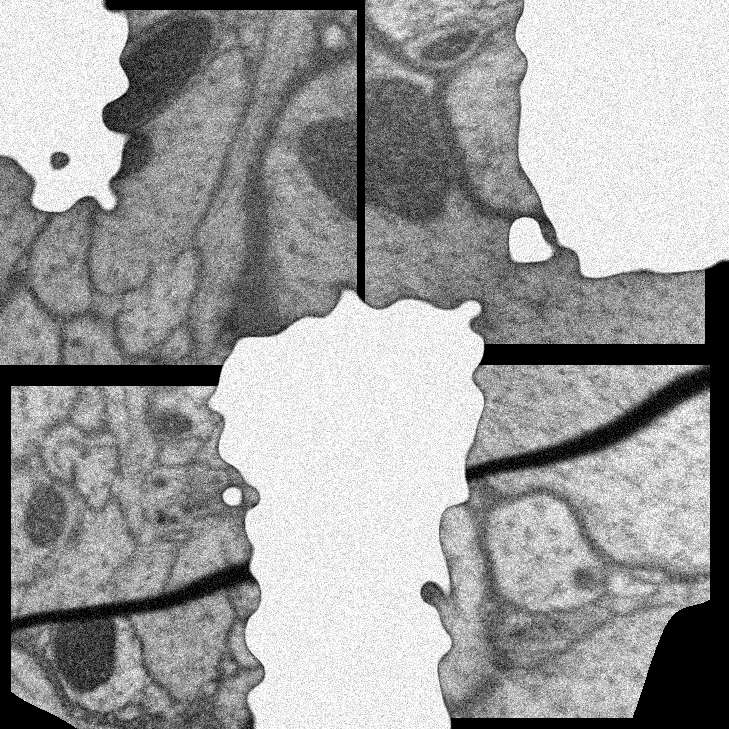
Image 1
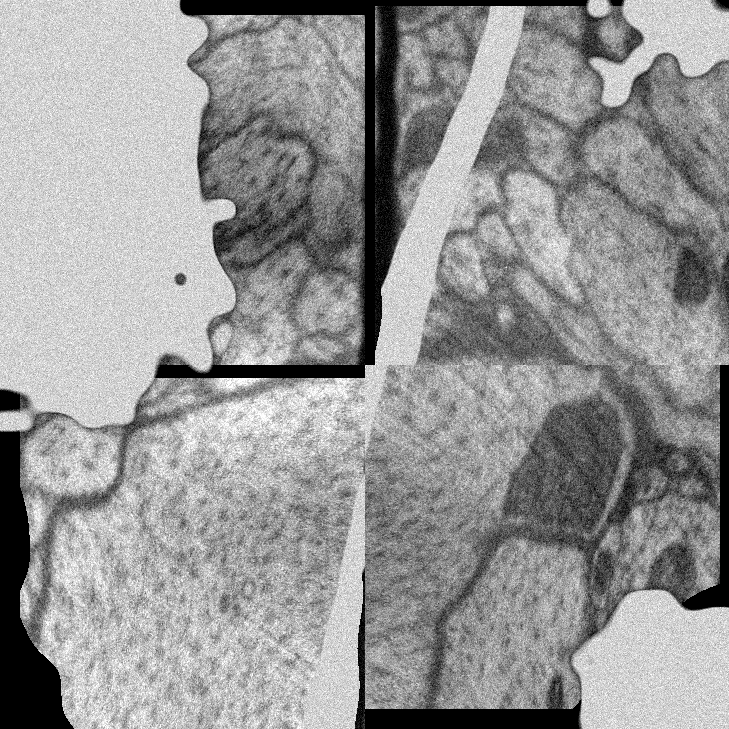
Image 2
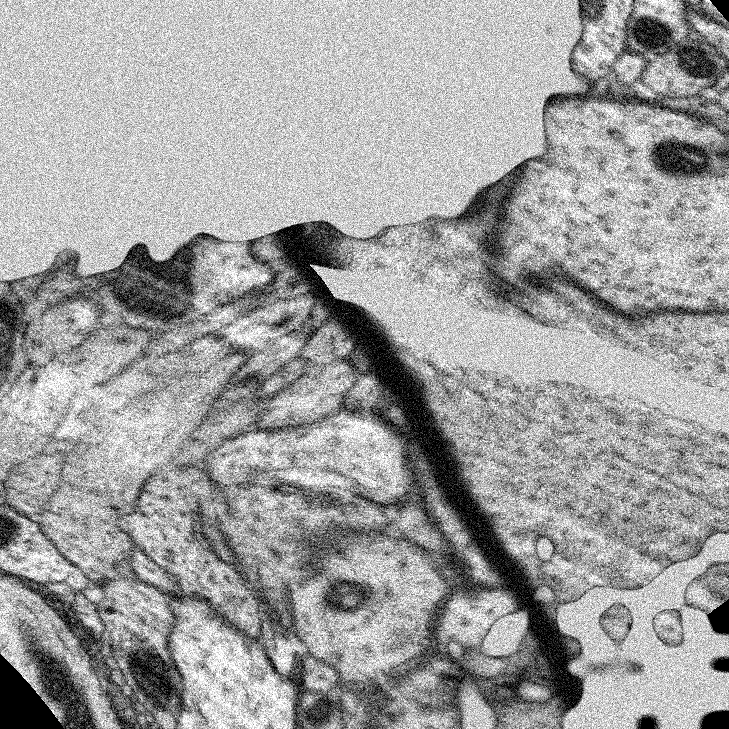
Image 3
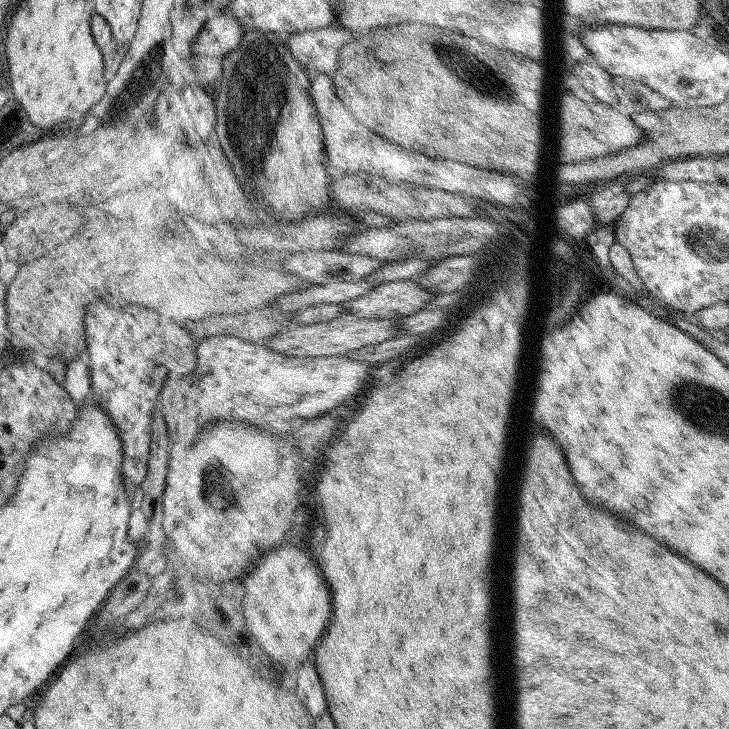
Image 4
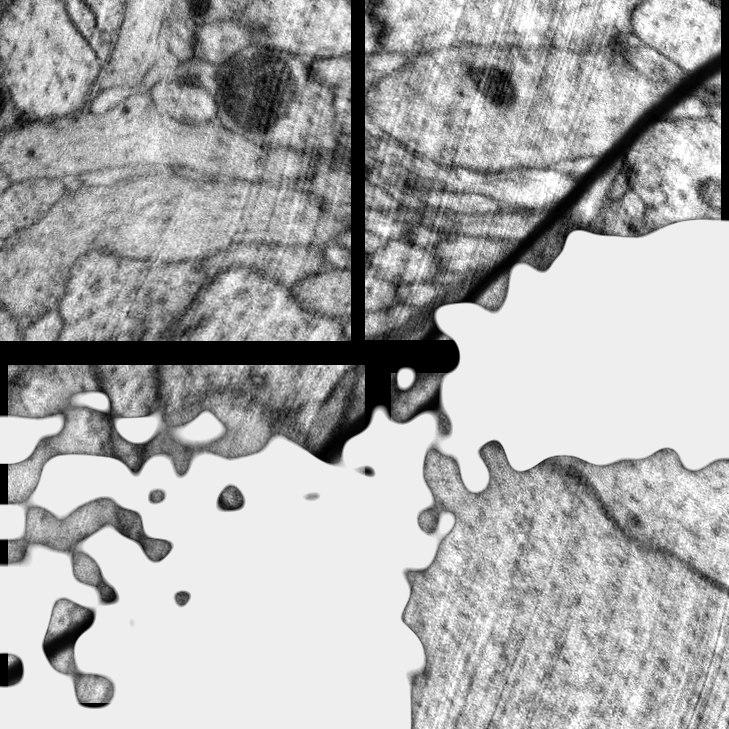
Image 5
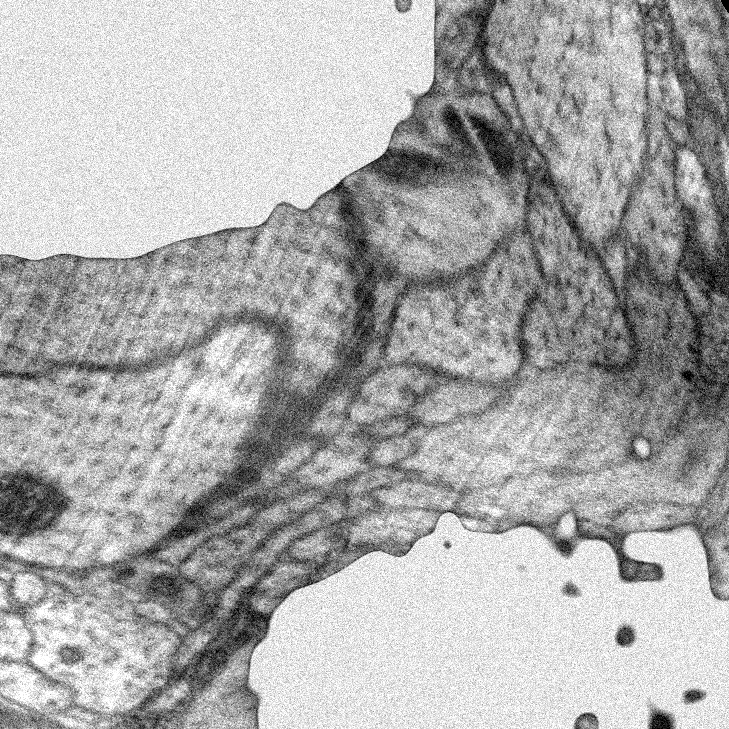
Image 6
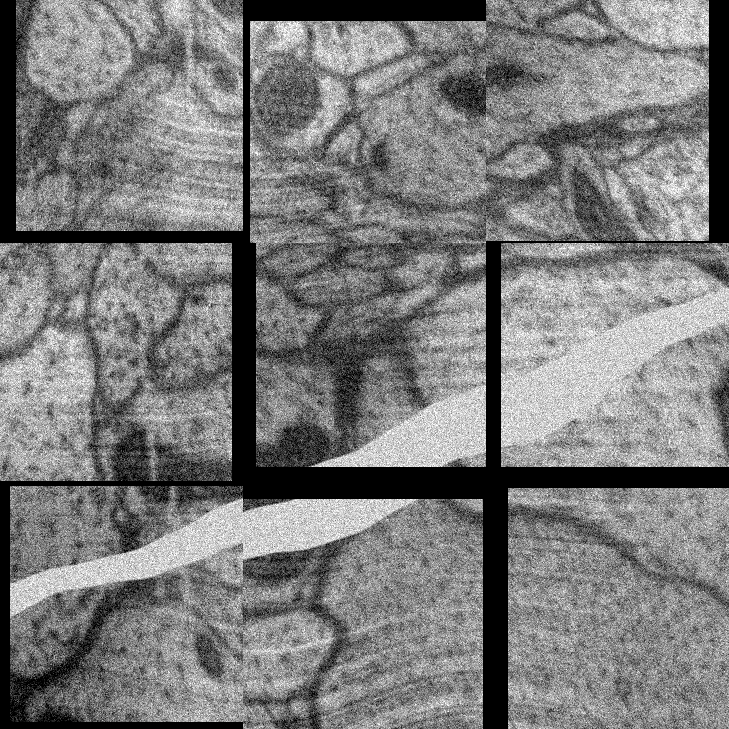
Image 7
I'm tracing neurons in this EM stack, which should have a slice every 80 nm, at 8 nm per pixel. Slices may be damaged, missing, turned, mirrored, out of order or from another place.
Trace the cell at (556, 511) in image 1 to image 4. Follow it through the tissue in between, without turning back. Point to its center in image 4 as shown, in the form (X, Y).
(286, 606)

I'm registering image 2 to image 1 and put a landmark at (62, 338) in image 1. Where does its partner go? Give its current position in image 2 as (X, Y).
(538, 116)

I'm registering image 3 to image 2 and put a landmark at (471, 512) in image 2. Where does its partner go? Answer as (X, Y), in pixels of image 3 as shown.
(491, 274)

